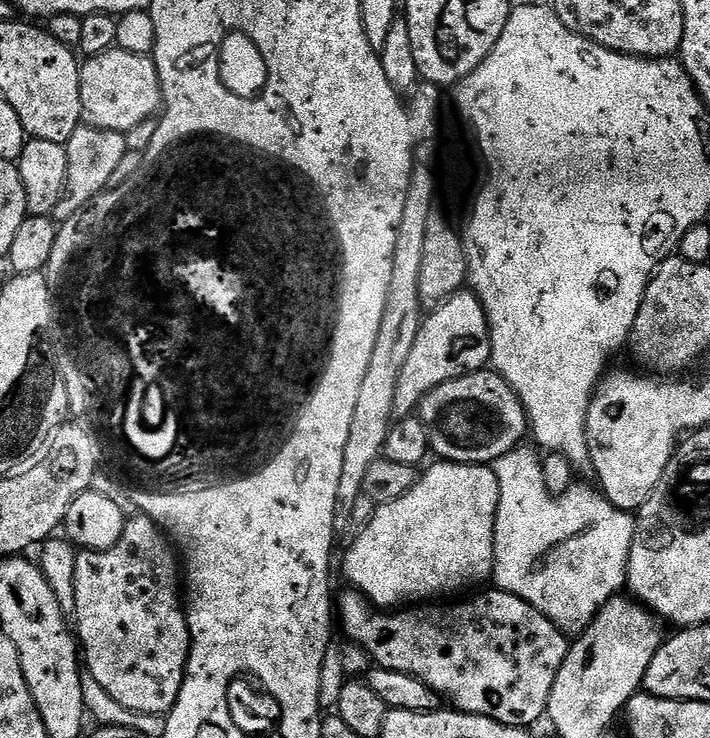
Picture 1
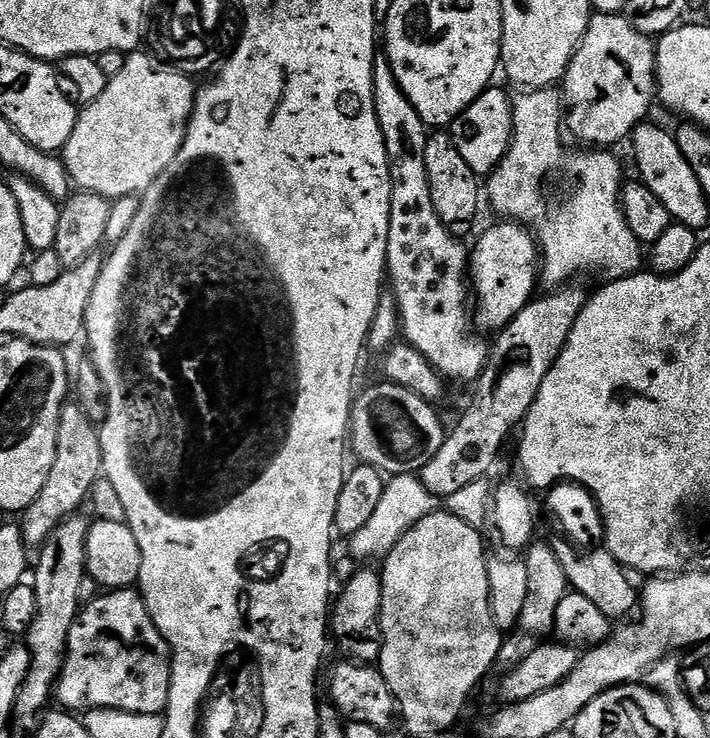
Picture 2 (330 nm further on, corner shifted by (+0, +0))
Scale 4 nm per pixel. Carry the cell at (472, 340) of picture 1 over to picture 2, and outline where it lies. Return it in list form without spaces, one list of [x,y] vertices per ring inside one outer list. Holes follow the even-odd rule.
[[[496,222],[470,248],[470,288],[474,293],[474,324],[481,333],[499,333],[527,304],[532,303],[537,291],[538,269],[542,257],[536,237],[523,224]]]

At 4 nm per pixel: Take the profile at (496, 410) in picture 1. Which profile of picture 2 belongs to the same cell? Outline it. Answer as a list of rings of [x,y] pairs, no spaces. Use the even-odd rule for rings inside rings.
[[[379,382],[369,392],[355,397],[352,405],[352,422],[350,425],[350,448],[356,451],[356,460],[361,464],[372,464],[389,477],[419,473],[421,468],[438,454],[446,439],[446,427],[440,421],[433,405],[426,398],[414,394],[414,390],[397,384]]]

